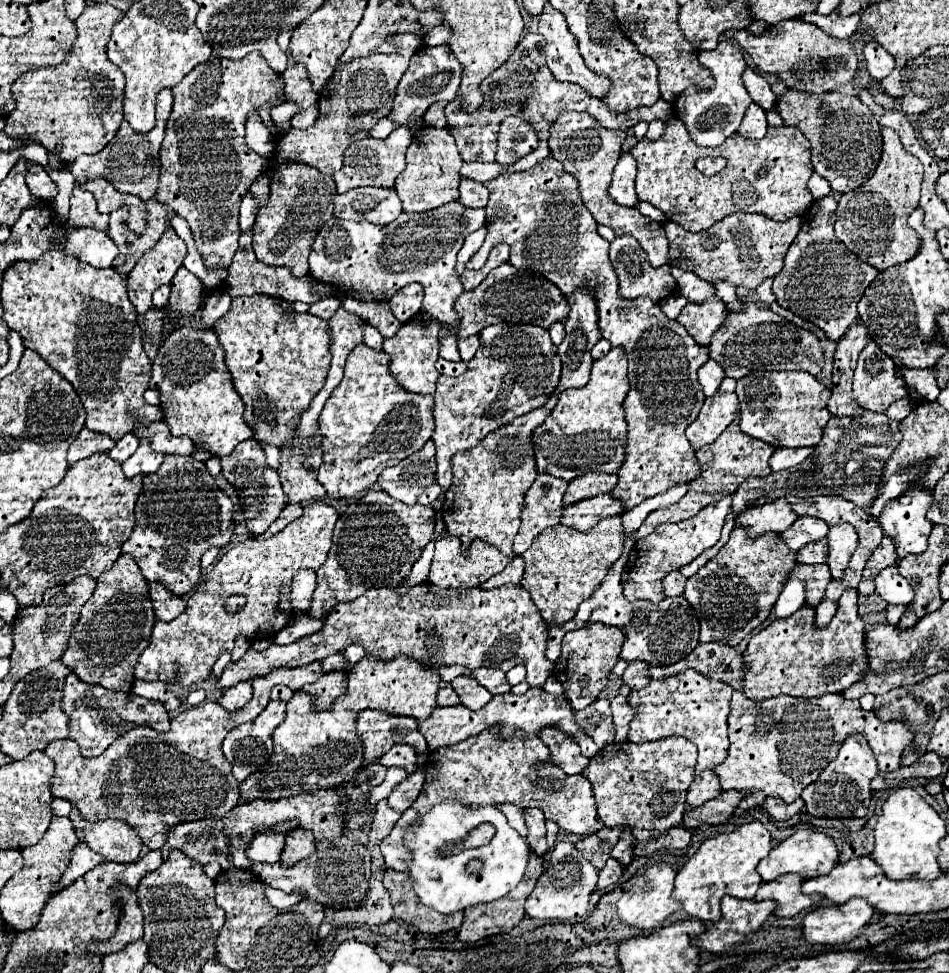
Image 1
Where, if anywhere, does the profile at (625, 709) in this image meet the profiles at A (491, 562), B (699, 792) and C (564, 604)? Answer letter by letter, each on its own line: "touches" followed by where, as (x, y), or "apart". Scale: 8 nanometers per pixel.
A: apart
B: touches (632, 714)
C: apart

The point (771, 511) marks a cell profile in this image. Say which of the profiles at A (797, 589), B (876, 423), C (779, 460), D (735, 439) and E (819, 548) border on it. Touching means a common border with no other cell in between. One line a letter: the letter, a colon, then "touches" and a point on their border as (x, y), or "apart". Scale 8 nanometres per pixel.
A: apart
B: touches (776, 497)
C: apart
D: apart
E: apart

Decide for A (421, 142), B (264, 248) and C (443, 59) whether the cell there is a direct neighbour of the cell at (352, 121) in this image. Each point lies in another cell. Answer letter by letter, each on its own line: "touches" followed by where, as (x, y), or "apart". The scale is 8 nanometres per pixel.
A: apart
B: touches (301, 163)
C: touches (400, 78)

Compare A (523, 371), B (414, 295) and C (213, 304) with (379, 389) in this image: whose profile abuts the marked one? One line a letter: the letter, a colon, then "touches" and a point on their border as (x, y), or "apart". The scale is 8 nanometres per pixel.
A: touches (433, 416)
B: apart
C: apart

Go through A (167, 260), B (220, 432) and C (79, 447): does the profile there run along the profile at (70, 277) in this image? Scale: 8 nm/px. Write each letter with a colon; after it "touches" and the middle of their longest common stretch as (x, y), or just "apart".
A: touches (129, 298)
B: touches (150, 373)
C: touches (101, 432)

